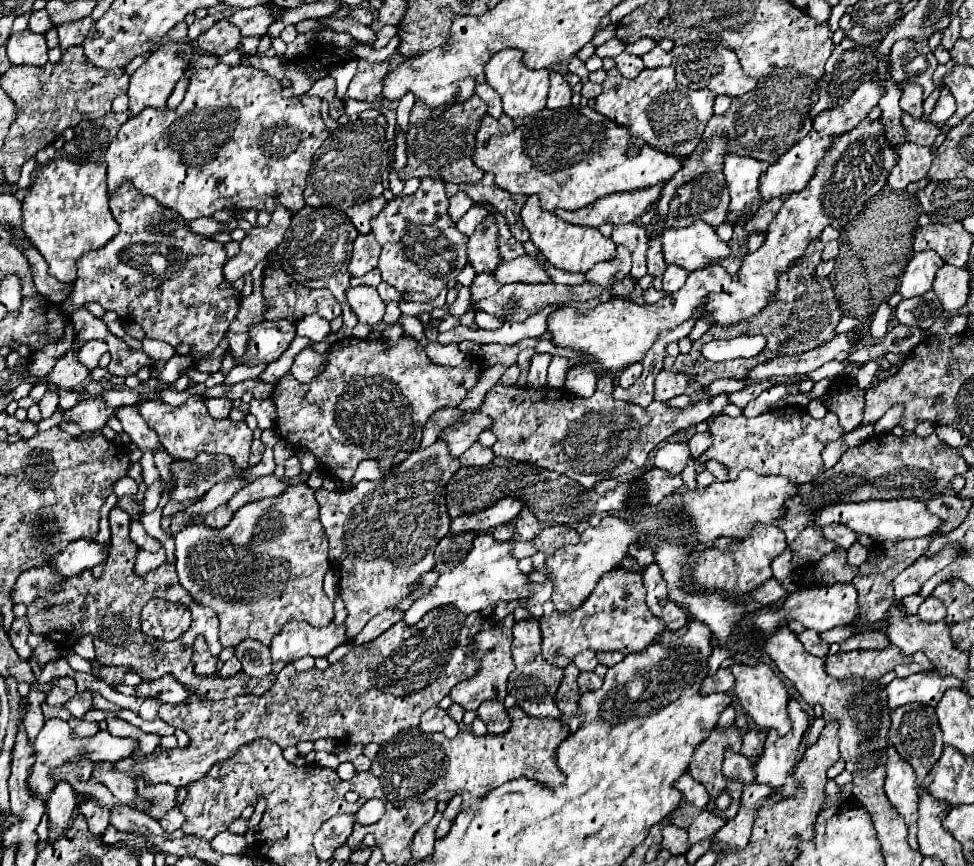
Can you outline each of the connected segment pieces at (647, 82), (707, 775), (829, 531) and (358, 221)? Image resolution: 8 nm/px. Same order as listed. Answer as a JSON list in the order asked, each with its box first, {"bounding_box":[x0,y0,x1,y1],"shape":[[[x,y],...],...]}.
[{"bounding_box":[594,68,716,156],"shape":[[[612,68],[602,82],[602,94],[598,96],[598,106],[594,108],[616,124],[628,124],[632,154],[636,154],[642,144],[650,144],[660,152],[690,156],[702,140],[704,128],[714,114],[714,98],[716,96],[708,90],[680,88],[680,84],[674,80],[674,68],[644,68],[640,76],[632,80],[624,78],[620,72],[616,72],[616,68]]]},{"bounding_box":[688,724,744,820],"shape":[[[732,724],[732,726],[728,726],[728,728],[716,726],[716,728],[712,730],[712,734],[708,736],[708,740],[704,740],[702,744],[696,746],[696,752],[694,752],[694,756],[692,756],[692,762],[690,762],[690,766],[688,766],[688,774],[690,774],[694,780],[698,780],[700,784],[706,786],[706,790],[708,790],[708,794],[710,794],[710,802],[718,796],[720,790],[728,790],[728,792],[732,794],[732,804],[728,806],[728,810],[716,812],[722,820],[732,820],[732,818],[736,816],[736,812],[738,812],[738,804],[740,804],[740,796],[742,796],[744,784],[742,784],[740,778],[726,778],[726,776],[722,774],[722,760],[724,760],[724,748],[726,748],[726,746],[730,746],[734,752],[738,752],[738,748],[742,746],[742,732],[740,732],[740,728],[738,728],[736,724]]]},{"bounding_box":[822,524,858,548],"shape":[[[828,524],[828,526],[822,528],[822,532],[824,532],[824,538],[826,540],[830,540],[836,546],[842,546],[842,548],[850,548],[858,540],[858,534],[852,532],[844,524]]]},{"bounding_box":[346,196,386,234],"shape":[[[380,196],[380,198],[374,198],[374,200],[368,200],[364,204],[356,204],[352,208],[346,210],[348,218],[352,220],[352,224],[356,226],[356,230],[360,234],[368,234],[370,232],[370,222],[376,214],[380,214],[380,210],[384,208],[386,200]]]}]

